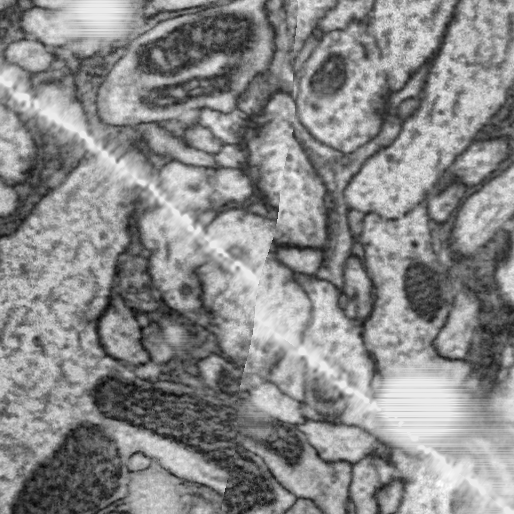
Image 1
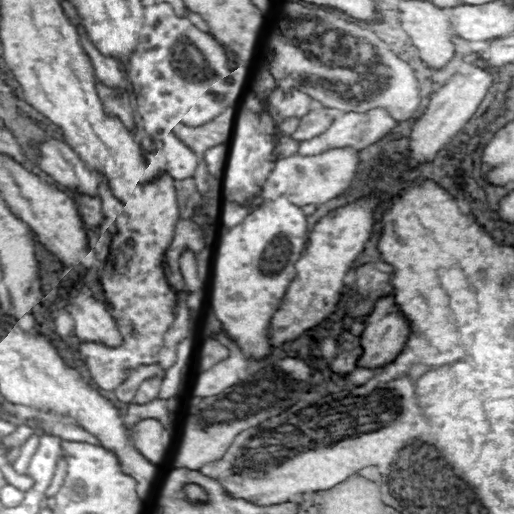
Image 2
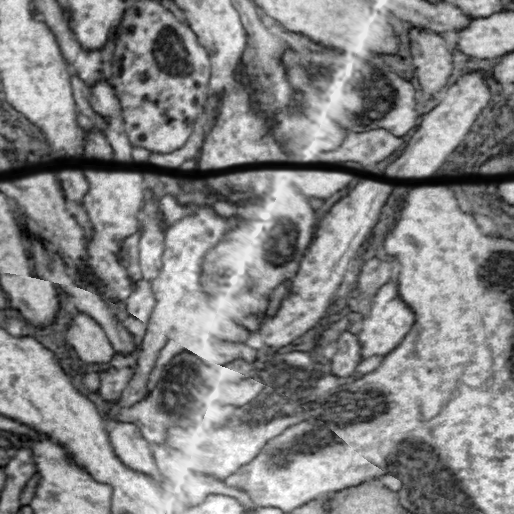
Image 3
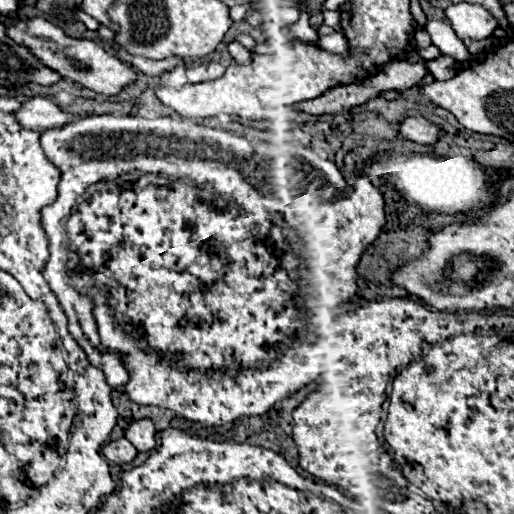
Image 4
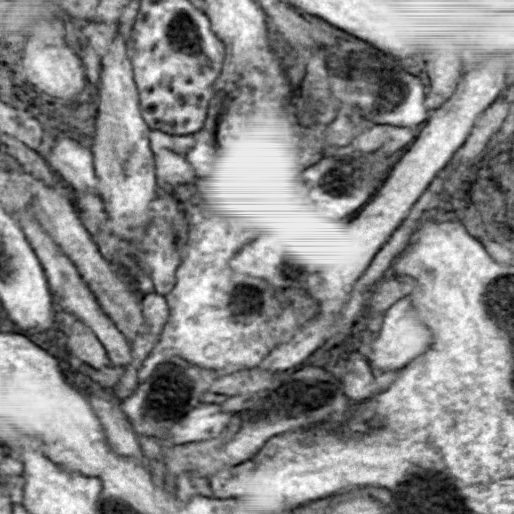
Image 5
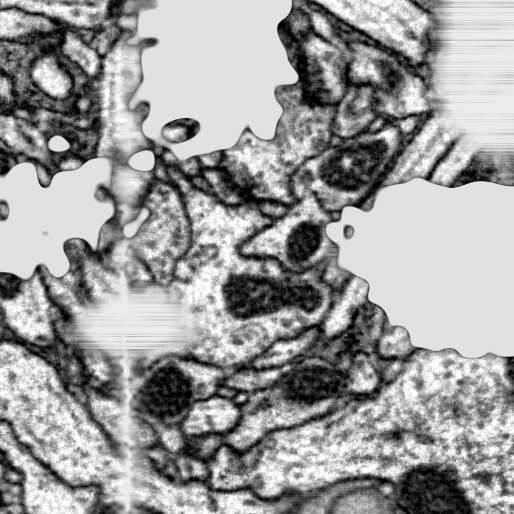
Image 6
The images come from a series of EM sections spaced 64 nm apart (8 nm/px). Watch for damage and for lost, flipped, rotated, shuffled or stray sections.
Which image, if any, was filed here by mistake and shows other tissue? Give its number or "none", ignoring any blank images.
4

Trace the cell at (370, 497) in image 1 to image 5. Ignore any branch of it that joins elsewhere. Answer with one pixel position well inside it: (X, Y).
(121, 435)

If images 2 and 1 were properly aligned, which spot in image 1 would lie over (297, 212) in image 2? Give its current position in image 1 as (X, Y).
(213, 219)

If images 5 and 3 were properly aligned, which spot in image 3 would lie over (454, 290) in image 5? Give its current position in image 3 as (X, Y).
(446, 266)

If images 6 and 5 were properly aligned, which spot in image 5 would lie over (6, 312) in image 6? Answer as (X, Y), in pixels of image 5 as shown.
(6, 304)

